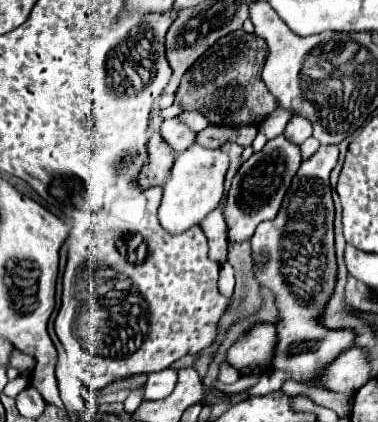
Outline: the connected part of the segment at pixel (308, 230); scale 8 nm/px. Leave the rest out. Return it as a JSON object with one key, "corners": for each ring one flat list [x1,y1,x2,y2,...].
{"corners":[[322,145,308,161,304,161,292,179,278,215,258,225,252,235,252,251,268,251,270,259,256,279,262,287,274,291,280,317,278,345,274,355,274,369,288,371,294,381,304,383,318,369,324,369,344,349,352,347,352,331,330,331,318,323,318,315,328,301,336,283,334,257,334,205,330,195,328,175,338,161,336,145]]}

